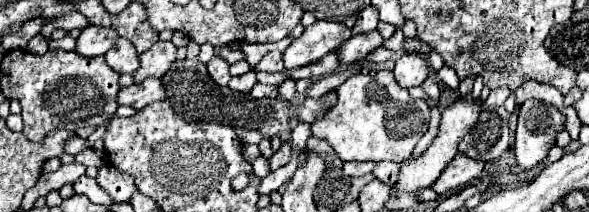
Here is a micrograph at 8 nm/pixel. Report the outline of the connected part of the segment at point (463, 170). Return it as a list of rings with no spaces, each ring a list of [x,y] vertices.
[[[456,154],[454,160],[442,172],[442,176],[436,180],[436,186],[432,186],[432,190],[438,194],[444,194],[448,190],[462,190],[474,178],[480,178],[482,170],[484,170],[484,162],[472,160],[464,154]]]

